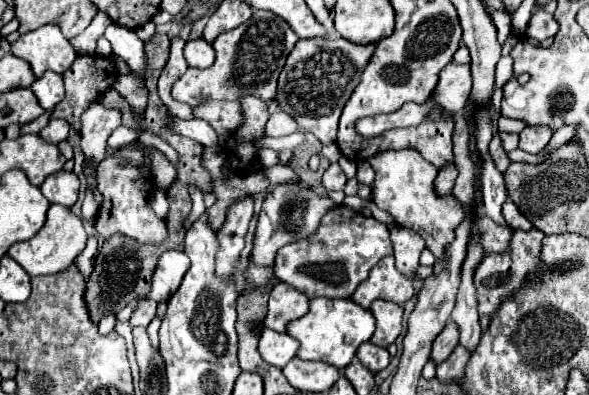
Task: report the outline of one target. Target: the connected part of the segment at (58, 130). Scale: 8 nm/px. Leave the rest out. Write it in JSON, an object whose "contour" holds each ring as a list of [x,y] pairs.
{"contour":[[[51,119],[49,125],[41,131],[41,137],[43,137],[45,141],[55,143],[55,145],[61,143],[61,141],[65,141],[67,135],[69,135],[69,123],[63,121],[63,119]]]}

